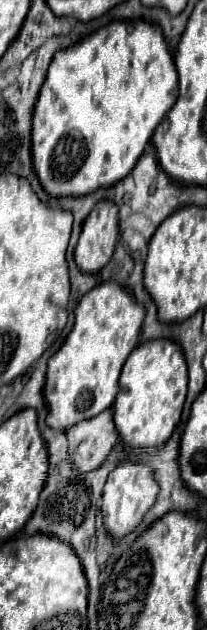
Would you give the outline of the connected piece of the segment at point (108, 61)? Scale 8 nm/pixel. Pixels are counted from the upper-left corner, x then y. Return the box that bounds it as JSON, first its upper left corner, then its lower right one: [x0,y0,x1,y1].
[31,20,177,198]

